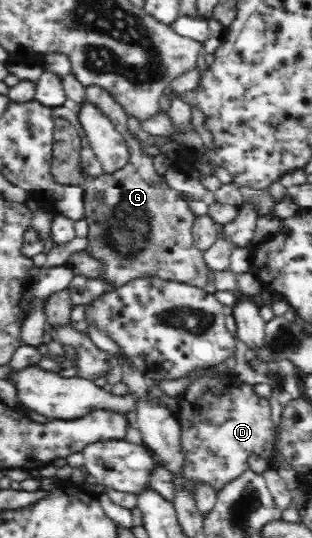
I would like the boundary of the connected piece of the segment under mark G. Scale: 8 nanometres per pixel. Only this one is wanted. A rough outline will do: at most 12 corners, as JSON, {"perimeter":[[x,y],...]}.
{"perimeter":[[99,86],[85,100],[124,136],[129,163],[93,179],[58,121],[52,175],[86,189],[85,252],[98,280],[204,289],[185,197]]}

